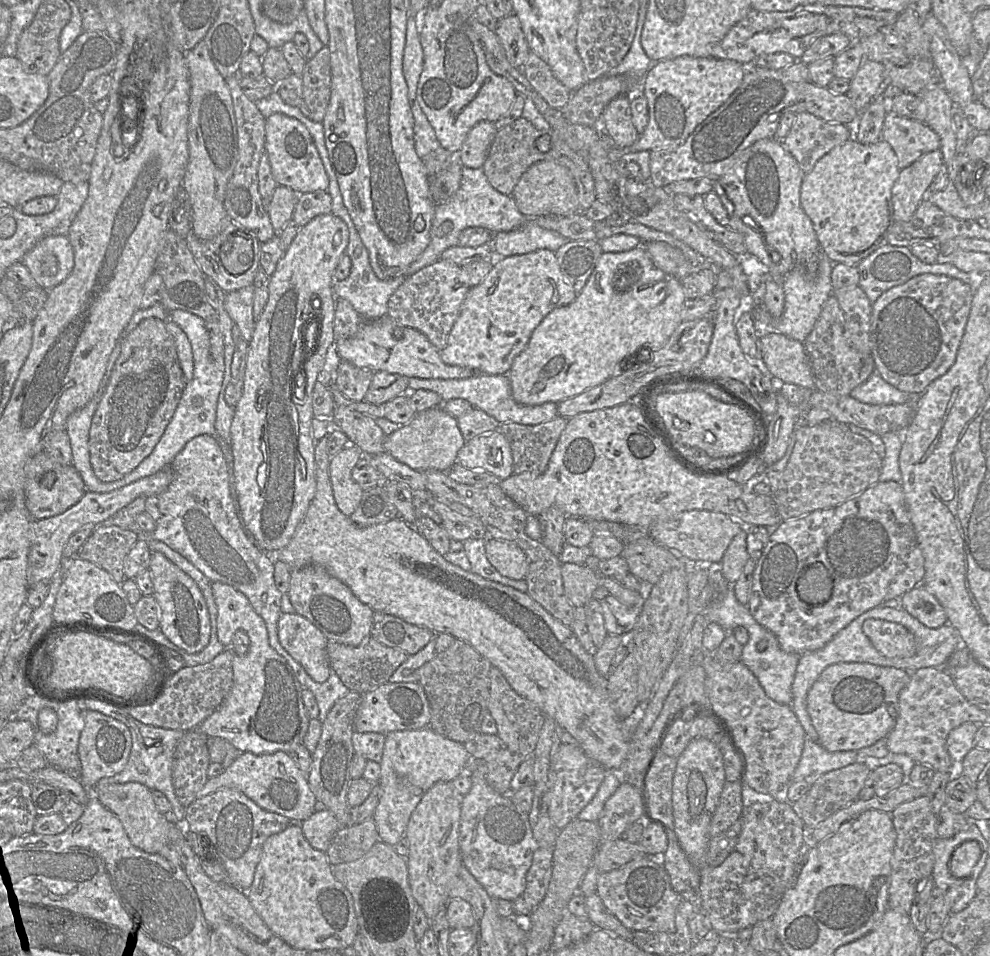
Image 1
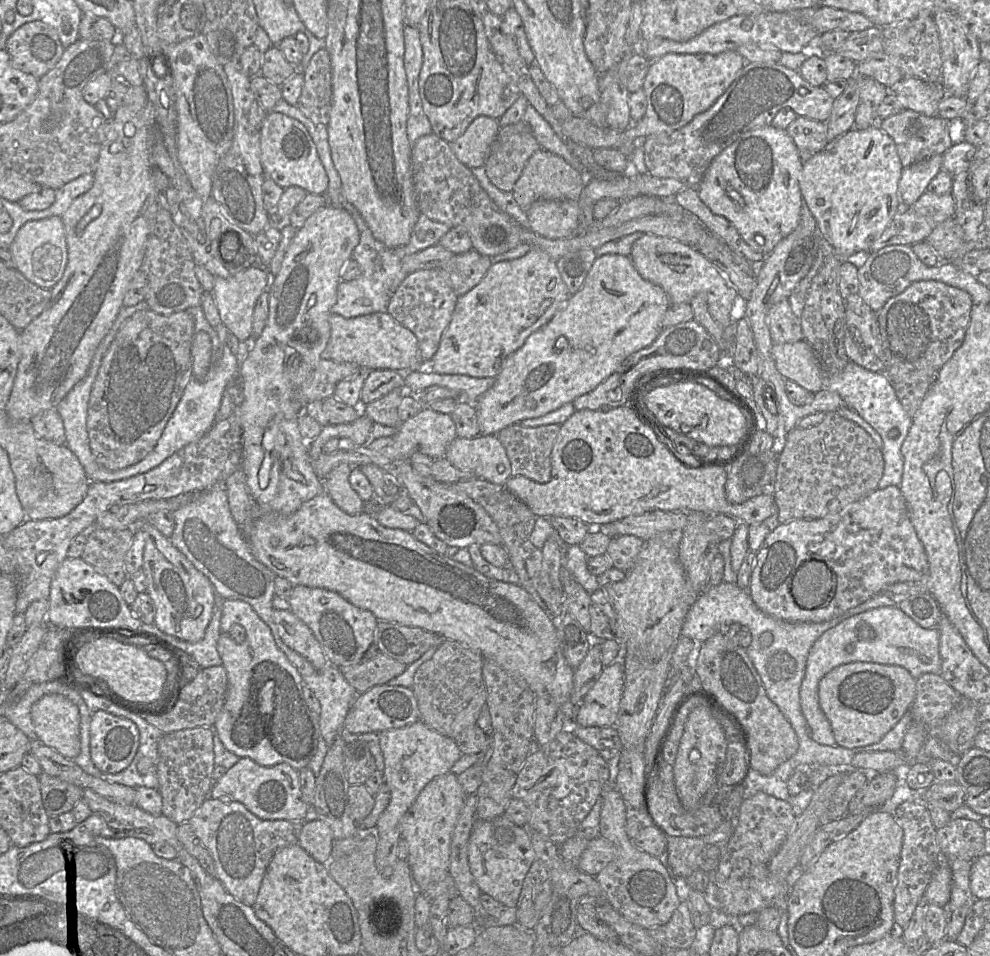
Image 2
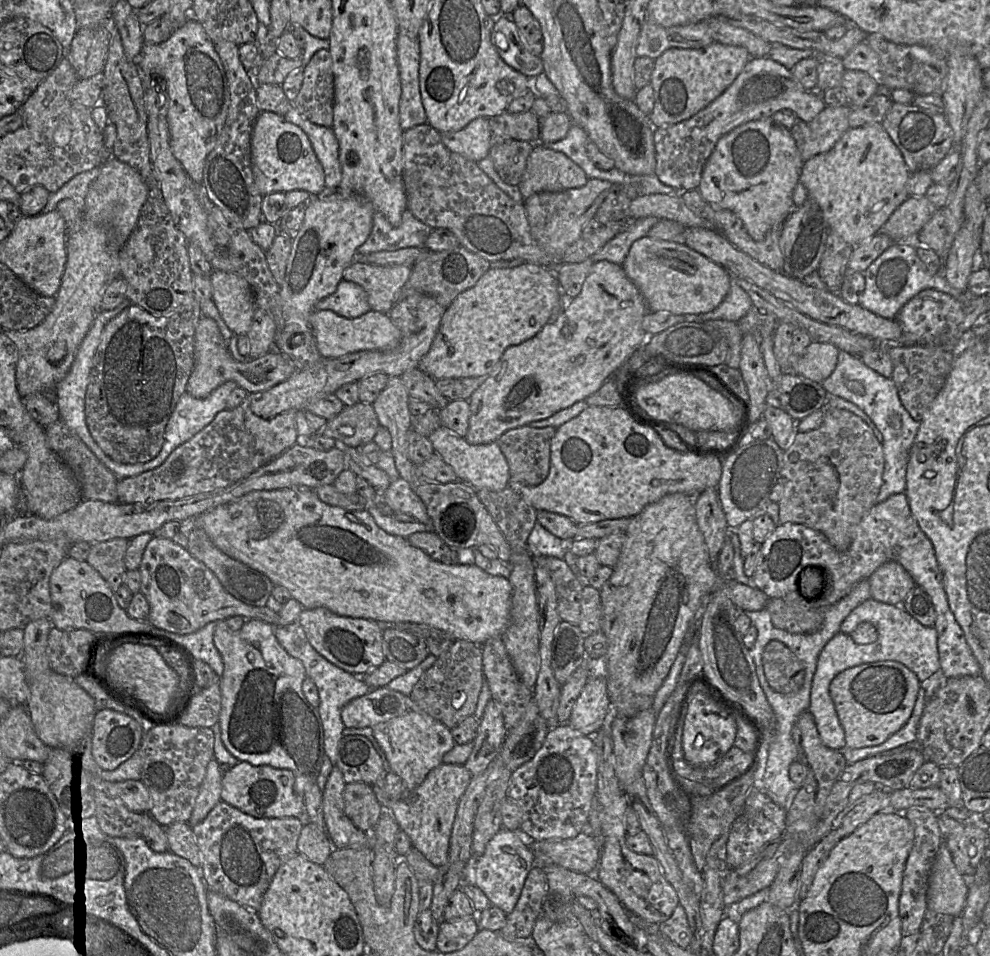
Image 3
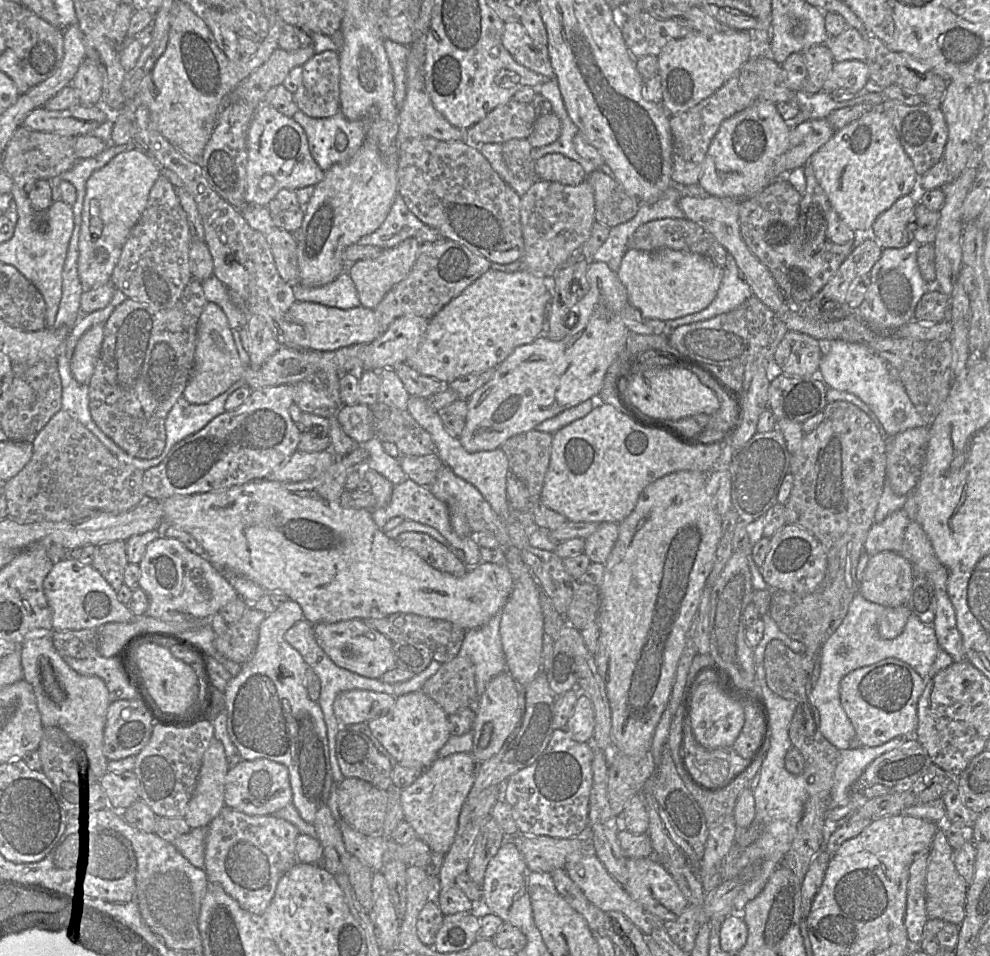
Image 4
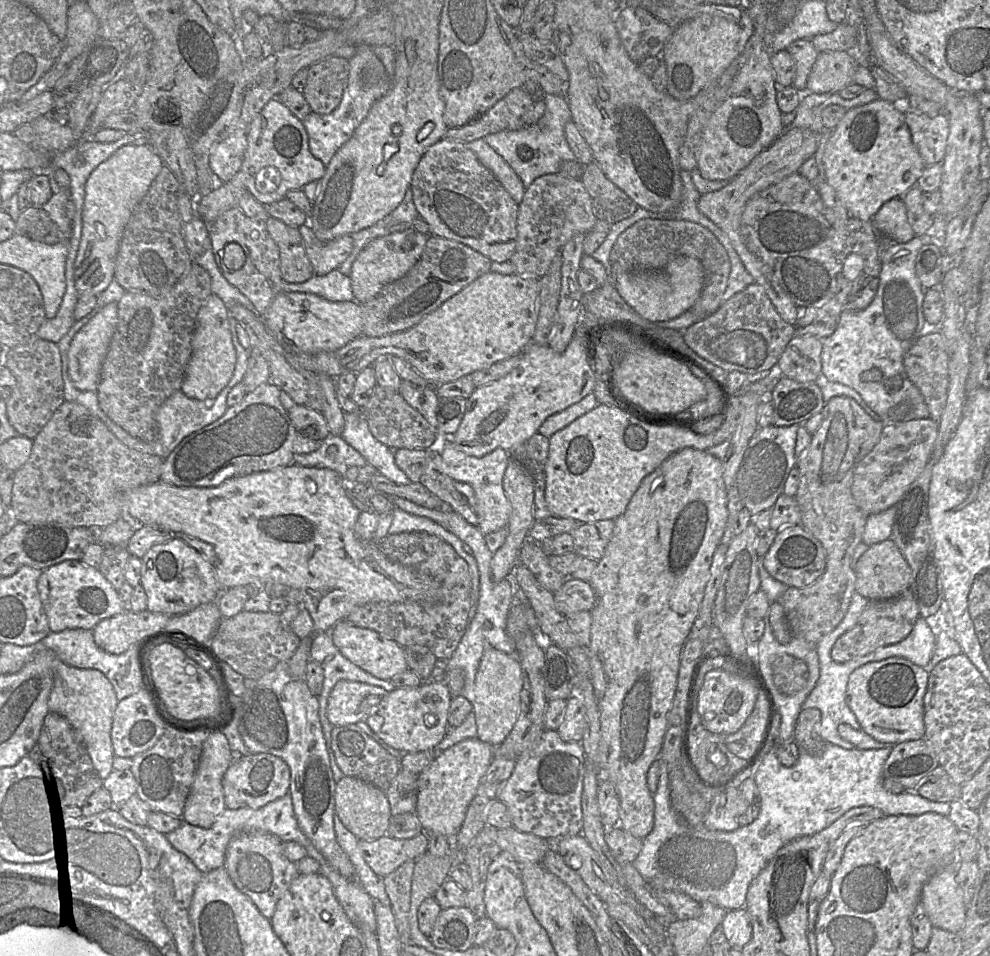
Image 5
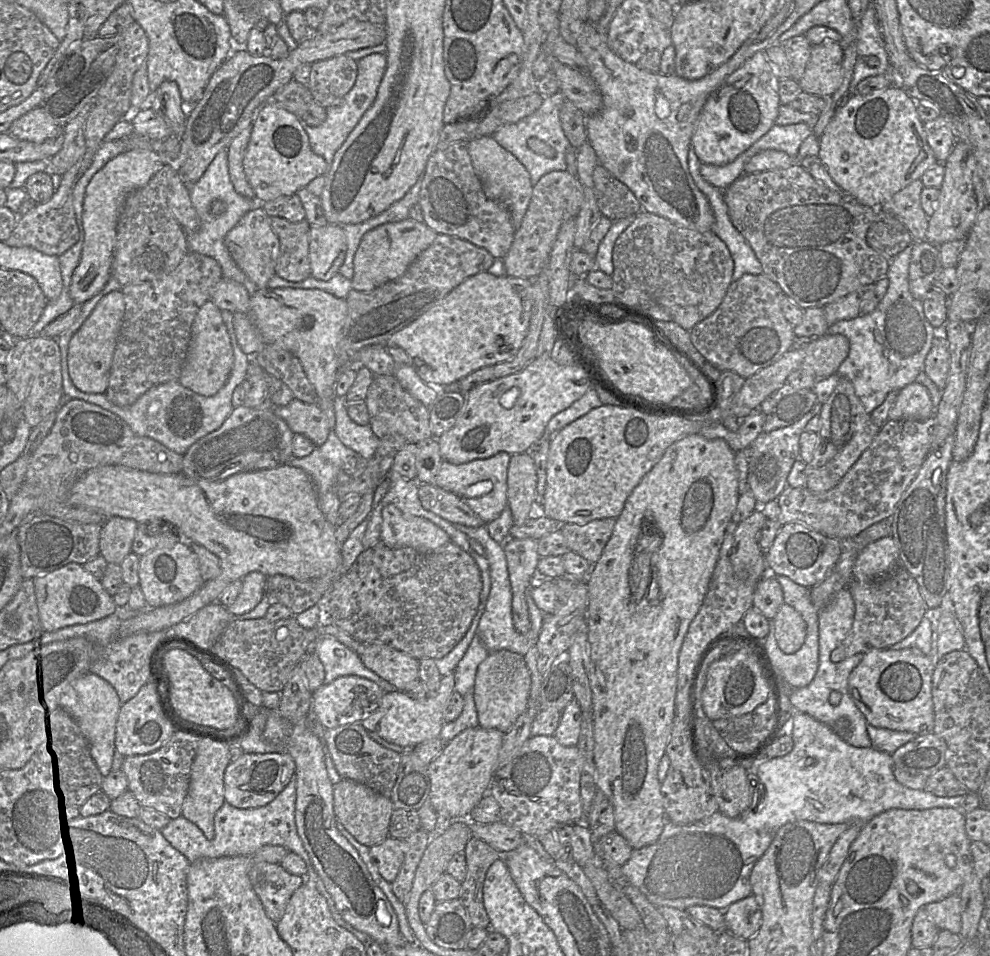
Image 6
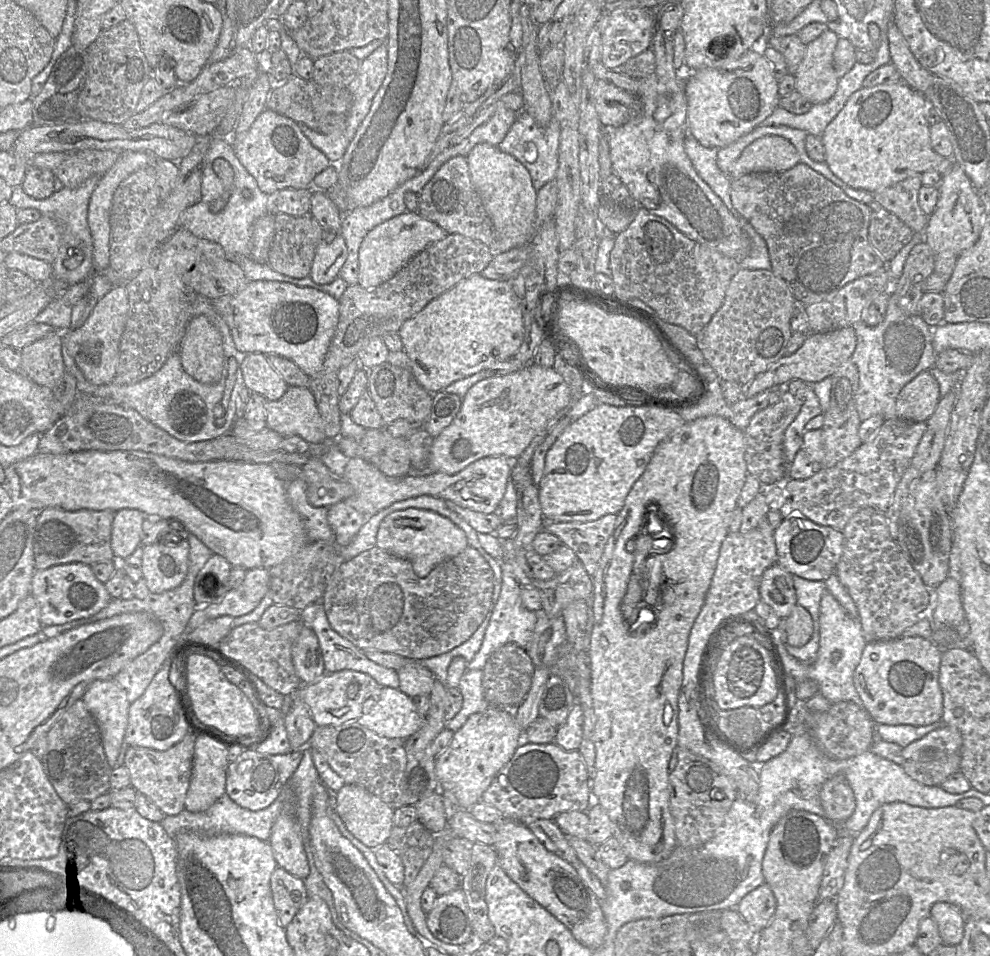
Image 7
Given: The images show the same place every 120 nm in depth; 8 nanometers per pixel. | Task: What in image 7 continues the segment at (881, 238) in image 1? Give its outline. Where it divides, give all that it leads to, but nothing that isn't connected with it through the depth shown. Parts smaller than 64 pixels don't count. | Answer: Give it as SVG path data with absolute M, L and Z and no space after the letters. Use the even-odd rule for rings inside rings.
M903 81L861 87L820 136L825 162L845 184L871 193L928 170L946 174L954 161L941 156L931 146L928 107L923 94Z

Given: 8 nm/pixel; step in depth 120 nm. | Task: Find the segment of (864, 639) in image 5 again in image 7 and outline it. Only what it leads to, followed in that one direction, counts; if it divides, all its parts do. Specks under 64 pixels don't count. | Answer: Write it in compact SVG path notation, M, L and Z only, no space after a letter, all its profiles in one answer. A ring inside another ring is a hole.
M873 508L861 509L842 532L843 552L835 573L857 607L864 639L870 643L901 637L904 630L923 616L930 589L891 536L885 513Z

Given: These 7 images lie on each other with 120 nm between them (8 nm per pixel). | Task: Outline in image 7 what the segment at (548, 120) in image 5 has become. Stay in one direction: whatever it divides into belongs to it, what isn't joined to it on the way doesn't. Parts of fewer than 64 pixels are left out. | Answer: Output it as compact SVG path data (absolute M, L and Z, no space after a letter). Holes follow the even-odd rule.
M521 110L498 148L515 157L529 172L536 191L549 181L555 180L558 169L558 150L561 126L552 117L546 126L540 126L527 112Z

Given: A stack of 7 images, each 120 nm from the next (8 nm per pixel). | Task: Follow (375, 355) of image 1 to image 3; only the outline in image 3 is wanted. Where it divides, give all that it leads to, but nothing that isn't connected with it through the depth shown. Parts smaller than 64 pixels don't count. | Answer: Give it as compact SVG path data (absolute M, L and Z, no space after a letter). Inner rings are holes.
M314 310L309 323L318 352L323 358L338 358L363 350L391 350L401 339L400 330L393 324L387 313L370 310L357 318L346 318L332 310Z

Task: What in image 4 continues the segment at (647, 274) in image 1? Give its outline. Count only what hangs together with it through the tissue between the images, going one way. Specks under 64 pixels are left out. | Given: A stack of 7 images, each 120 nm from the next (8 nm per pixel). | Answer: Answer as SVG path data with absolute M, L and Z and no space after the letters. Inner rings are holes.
M590 260L587 271L587 278L590 284L590 289L588 293L583 298L579 299L576 303L579 318L576 325L570 329L568 334L560 341L552 341L543 333L532 343L516 347L513 352L496 367L491 379L483 386L475 390L473 394L467 399L468 411L466 415L465 426L461 435L459 436L459 441L466 451L478 452L499 448L508 438L532 430L541 422L552 418L562 411L574 407L586 401L587 399L590 399L593 395L600 393L608 368L626 349L628 340L632 334L624 325L621 319L621 312L629 303L629 301L626 288L618 279L617 273L613 272L605 262Z

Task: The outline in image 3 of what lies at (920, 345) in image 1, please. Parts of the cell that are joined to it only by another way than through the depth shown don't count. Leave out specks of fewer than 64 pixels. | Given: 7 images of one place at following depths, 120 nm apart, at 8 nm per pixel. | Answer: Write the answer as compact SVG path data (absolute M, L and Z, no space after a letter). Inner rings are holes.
M924 289L911 298L901 308L896 320L900 324L903 331L902 339L899 340L899 343L903 345L955 345L962 337L958 335L958 326L963 321L963 301L936 289Z

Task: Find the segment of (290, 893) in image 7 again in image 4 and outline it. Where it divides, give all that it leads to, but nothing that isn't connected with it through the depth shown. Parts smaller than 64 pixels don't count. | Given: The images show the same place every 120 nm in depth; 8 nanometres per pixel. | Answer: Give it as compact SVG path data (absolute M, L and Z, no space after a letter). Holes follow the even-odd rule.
M224 806L207 826L204 871L208 882L220 885L244 910L262 916L279 880L298 862L295 843L299 834L296 826L274 815L247 815Z

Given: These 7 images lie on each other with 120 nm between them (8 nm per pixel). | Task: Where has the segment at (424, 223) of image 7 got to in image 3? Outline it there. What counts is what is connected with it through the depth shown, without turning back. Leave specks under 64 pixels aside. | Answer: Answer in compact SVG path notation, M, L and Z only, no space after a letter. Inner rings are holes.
M354 259L344 270L343 279L359 284L367 294L371 310L389 314L399 298L400 290L410 277L412 266L380 266Z

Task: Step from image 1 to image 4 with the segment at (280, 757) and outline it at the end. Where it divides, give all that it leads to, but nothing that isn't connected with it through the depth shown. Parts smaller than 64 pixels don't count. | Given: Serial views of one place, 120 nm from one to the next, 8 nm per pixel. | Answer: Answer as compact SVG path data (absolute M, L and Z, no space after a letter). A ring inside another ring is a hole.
M266 758L242 760L229 769L225 778L225 806L247 815L273 815L292 803L292 790L288 768Z

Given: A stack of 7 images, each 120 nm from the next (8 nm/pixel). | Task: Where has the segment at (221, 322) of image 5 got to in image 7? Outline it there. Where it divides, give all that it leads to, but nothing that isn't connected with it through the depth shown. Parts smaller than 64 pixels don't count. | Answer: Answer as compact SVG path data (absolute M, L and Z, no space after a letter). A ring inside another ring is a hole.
M205 315L192 317L178 348L184 371L202 384L215 384L224 369L222 336Z

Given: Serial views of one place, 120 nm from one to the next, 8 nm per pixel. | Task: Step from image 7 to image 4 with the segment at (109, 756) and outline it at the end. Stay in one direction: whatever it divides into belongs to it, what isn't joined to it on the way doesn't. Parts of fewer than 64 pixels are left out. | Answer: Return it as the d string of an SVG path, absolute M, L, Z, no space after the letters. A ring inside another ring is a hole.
M34 630L20 645L23 679L33 688L43 727L58 727L85 753L100 782L108 772L108 760L103 754L103 732L107 709L110 705L109 692L104 681L97 676L84 676L73 670L59 655L53 644L53 631Z

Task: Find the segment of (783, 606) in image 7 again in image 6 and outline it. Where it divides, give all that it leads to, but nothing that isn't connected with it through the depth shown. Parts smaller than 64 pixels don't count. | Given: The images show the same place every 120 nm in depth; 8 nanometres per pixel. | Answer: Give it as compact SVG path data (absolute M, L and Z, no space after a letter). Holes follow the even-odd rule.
M767 572L755 586L753 607L768 620L772 620L783 603L781 585L773 574Z

